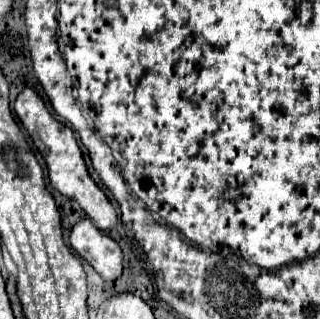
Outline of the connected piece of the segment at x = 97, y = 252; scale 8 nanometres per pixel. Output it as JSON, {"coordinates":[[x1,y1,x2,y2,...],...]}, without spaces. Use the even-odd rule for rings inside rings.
{"coordinates":[[79,221,71,229,69,243,73,251,83,257,105,281,115,281,117,277,121,277,121,247,101,229,97,229,93,221]]}

